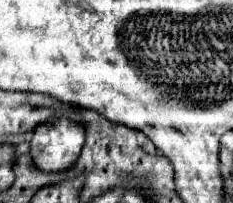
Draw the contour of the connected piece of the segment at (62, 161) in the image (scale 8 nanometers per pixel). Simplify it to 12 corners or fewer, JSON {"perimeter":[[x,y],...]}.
{"perimeter":[[40,125],[32,163],[46,173],[70,169],[84,145],[84,127]]}

